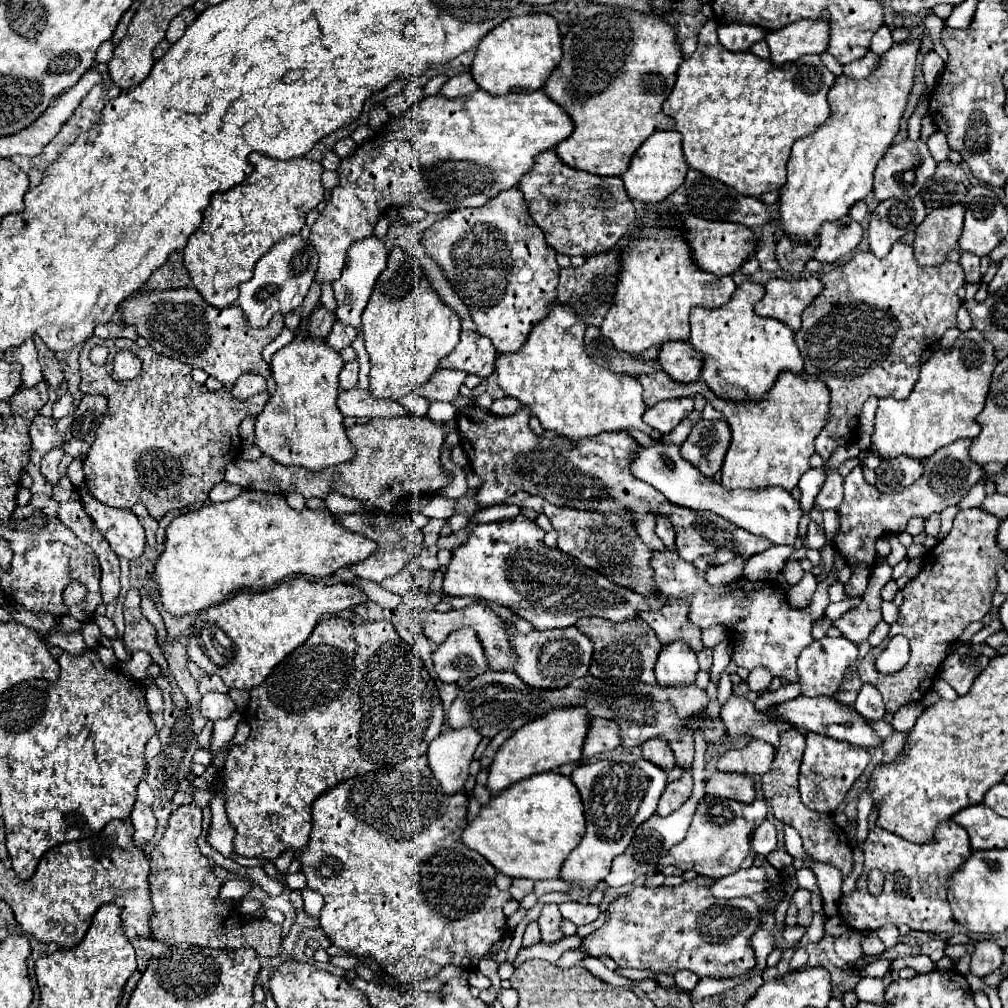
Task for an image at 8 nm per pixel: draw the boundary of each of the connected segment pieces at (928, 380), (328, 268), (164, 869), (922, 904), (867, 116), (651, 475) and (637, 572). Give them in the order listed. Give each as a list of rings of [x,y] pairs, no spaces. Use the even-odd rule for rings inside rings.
[[[971,328],[961,332],[951,348],[933,352],[933,356],[921,366],[921,376],[909,398],[879,400],[871,446],[881,458],[905,454],[923,460],[955,440],[973,440],[981,432],[975,418],[985,406],[995,364],[995,348],[991,348],[991,342],[979,330]]]
[[[477,90],[469,96],[447,100],[441,96],[427,96],[419,100],[405,116],[389,118],[389,122],[375,134],[373,140],[359,146],[351,156],[341,160],[339,186],[331,192],[331,200],[311,226],[309,242],[319,252],[319,268],[315,282],[333,282],[341,276],[347,248],[361,238],[373,234],[379,216],[387,208],[403,204],[417,204],[427,212],[453,212],[459,208],[479,208],[495,198],[499,192],[519,184],[521,176],[533,168],[535,156],[555,148],[573,134],[571,116],[555,104],[543,90],[509,92],[505,96],[491,96]]]
[[[195,804],[173,810],[161,842],[151,852],[149,890],[153,904],[151,936],[167,946],[183,942],[209,948],[253,948],[263,958],[281,954],[281,924],[243,916],[233,900],[221,900],[217,878],[209,858],[201,854],[197,838],[201,834],[201,808]]]
[[[877,812],[869,814],[869,836],[863,848],[865,870],[857,880],[851,894],[843,894],[839,900],[839,916],[847,926],[855,930],[877,930],[883,924],[907,924],[911,930],[927,934],[951,934],[955,920],[947,902],[947,880],[949,876],[967,860],[971,854],[971,844],[967,832],[953,820],[941,822],[935,828],[934,840],[929,844],[911,844],[875,824]],[[879,868],[885,874],[885,886],[881,896],[871,896],[867,892],[869,870]]]
[[[919,38],[893,44],[879,56],[881,62],[875,72],[863,80],[837,76],[827,94],[831,116],[811,136],[793,144],[787,182],[779,200],[779,220],[793,240],[811,240],[819,234],[823,222],[839,220],[857,200],[871,194],[873,170],[899,132],[899,122],[913,90],[919,44]]]
[[[655,440],[651,446],[639,446],[639,450],[633,454],[631,474],[635,478],[651,484],[671,504],[685,506],[691,510],[715,512],[715,514],[723,516],[725,520],[729,520],[731,524],[735,524],[743,530],[749,530],[757,536],[765,536],[775,544],[793,546],[793,542],[797,538],[801,506],[787,490],[763,488],[759,492],[747,492],[747,490],[727,492],[721,484],[717,484],[711,478],[705,478],[697,468],[693,468],[689,462],[685,462],[679,454],[679,446],[675,446],[675,444]]]
[[[543,502],[543,514],[549,518],[559,534],[559,550],[577,558],[585,568],[591,568],[613,584],[631,588],[639,594],[653,596],[655,580],[651,572],[651,552],[639,538],[635,524],[627,516],[599,516],[599,512],[579,512],[575,508],[563,508]]]

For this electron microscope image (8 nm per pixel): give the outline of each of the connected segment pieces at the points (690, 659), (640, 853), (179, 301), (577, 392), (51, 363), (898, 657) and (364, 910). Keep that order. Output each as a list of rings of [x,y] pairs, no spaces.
[[[681,640],[661,648],[655,664],[655,676],[661,686],[689,686],[695,682],[697,672],[697,656]]]
[[[697,729],[694,732],[694,746],[695,754],[691,769],[693,777],[693,792],[691,798],[689,798],[681,808],[677,808],[675,812],[671,812],[671,814],[665,816],[665,818],[653,814],[647,822],[643,822],[643,824],[635,830],[635,836],[633,836],[633,840],[631,840],[627,852],[621,854],[621,856],[617,856],[617,858],[613,860],[611,872],[609,872],[609,876],[605,878],[607,886],[619,888],[619,886],[625,886],[625,884],[635,882],[637,878],[641,878],[641,876],[645,876],[645,874],[657,872],[657,864],[659,864],[661,858],[667,854],[667,850],[669,850],[671,846],[679,844],[679,842],[685,838],[687,828],[689,828],[689,824],[691,824],[691,818],[693,818],[693,814],[695,814],[695,808],[699,806],[699,800],[703,800],[703,796],[705,796],[704,753],[706,750],[706,742],[703,730],[701,729]]]
[[[177,288],[177,290],[163,290],[163,292],[147,292],[147,294],[133,294],[127,300],[123,300],[119,304],[119,312],[121,312],[121,322],[135,326],[137,334],[143,336],[151,348],[155,348],[155,352],[169,356],[169,358],[177,358],[183,360],[185,364],[191,364],[193,368],[201,368],[205,370],[209,376],[217,378],[221,384],[227,382],[235,382],[243,372],[255,372],[262,376],[267,385],[267,392],[270,396],[275,392],[275,381],[271,377],[270,366],[263,360],[261,352],[267,344],[271,344],[283,330],[283,314],[275,314],[271,318],[271,322],[267,324],[267,328],[251,328],[247,324],[247,318],[243,316],[241,308],[237,304],[229,306],[229,308],[213,308],[209,306],[201,294],[195,288]]]
[[[555,302],[549,308],[549,316],[531,328],[517,354],[497,354],[495,370],[499,386],[507,396],[527,404],[545,430],[555,430],[559,436],[575,442],[585,436],[625,428],[651,434],[653,428],[643,422],[647,406],[641,398],[643,388],[639,380],[595,364],[585,352],[583,330],[585,324],[575,316],[575,310]]]
[[[33,336],[37,352],[39,352],[39,364],[43,368],[43,378],[49,384],[49,388],[57,388],[63,382],[63,374],[61,374],[61,366],[55,358],[55,352],[49,350],[43,340],[39,340],[39,336]]]
[[[893,636],[887,648],[875,660],[875,670],[881,674],[899,672],[909,662],[909,640],[905,636]]]
[[[417,756],[417,758],[407,758],[401,764],[395,764],[391,768],[379,768],[373,772],[367,772],[363,776],[349,778],[331,790],[323,792],[315,802],[313,802],[313,830],[309,836],[309,844],[297,854],[297,860],[301,864],[301,872],[307,878],[307,888],[319,892],[325,898],[325,906],[321,910],[319,926],[323,934],[329,938],[331,944],[355,952],[357,956],[371,956],[373,960],[379,962],[379,966],[393,976],[401,984],[413,984],[425,978],[431,978],[439,972],[443,966],[461,966],[461,968],[475,968],[483,956],[491,950],[495,942],[499,942],[499,918],[505,918],[503,914],[503,904],[511,900],[509,892],[501,892],[495,886],[495,874],[497,870],[475,850],[467,848],[461,842],[461,832],[467,826],[467,796],[463,792],[457,792],[455,796],[443,796],[439,782],[431,776],[427,756]]]

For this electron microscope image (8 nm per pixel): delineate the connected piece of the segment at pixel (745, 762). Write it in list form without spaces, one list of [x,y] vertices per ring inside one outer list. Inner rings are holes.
[[[751,740],[745,748],[729,750],[717,762],[719,772],[737,772],[745,776],[763,776],[773,762],[775,748],[765,740]]]

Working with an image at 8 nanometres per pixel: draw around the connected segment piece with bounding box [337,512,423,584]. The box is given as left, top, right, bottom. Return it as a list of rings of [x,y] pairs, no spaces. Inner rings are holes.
[[[359,512],[359,514],[341,514],[337,516],[337,522],[351,530],[351,532],[359,532],[371,540],[377,542],[377,552],[373,552],[367,560],[357,562],[351,566],[351,570],[363,578],[363,580],[373,580],[373,582],[381,582],[385,578],[395,576],[397,572],[403,570],[403,566],[415,558],[419,554],[419,550],[423,548],[423,532],[411,522],[409,514],[373,514],[373,512]]]

